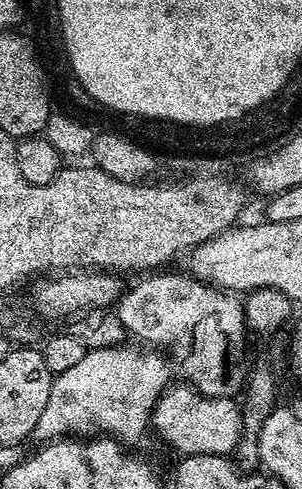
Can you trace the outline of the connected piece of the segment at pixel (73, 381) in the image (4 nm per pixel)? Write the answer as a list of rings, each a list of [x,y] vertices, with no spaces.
[[[130,343],[89,350],[80,363],[73,364],[68,371],[55,376],[52,395],[48,395],[48,403],[40,414],[40,423],[36,423],[33,440],[45,443],[55,439],[86,439],[91,435],[105,435],[121,441],[127,447],[134,447],[145,435],[146,429],[148,433],[151,428],[154,404],[171,384],[170,373],[172,377],[171,362],[161,352],[150,351],[145,357],[140,350],[133,349]]]

